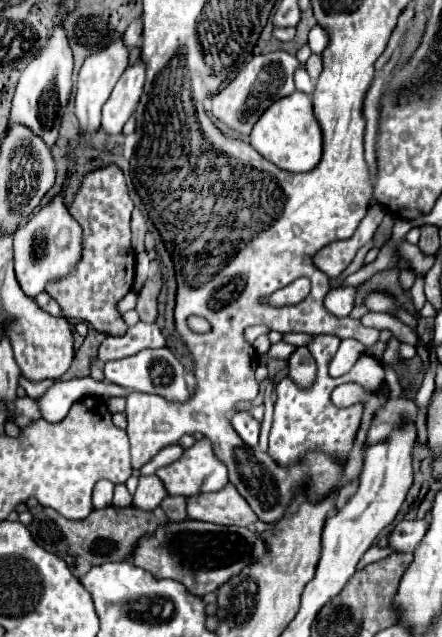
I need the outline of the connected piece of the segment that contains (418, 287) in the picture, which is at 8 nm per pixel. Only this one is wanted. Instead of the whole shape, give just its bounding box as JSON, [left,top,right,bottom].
[412,276,426,310]

